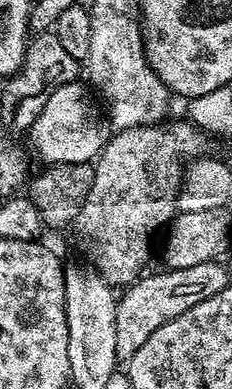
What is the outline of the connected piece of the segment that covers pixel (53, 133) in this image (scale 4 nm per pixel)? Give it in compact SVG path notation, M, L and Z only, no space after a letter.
M70 81L58 86L48 97L30 131L32 145L43 164L88 163L95 160L105 146L106 134L87 91Z

